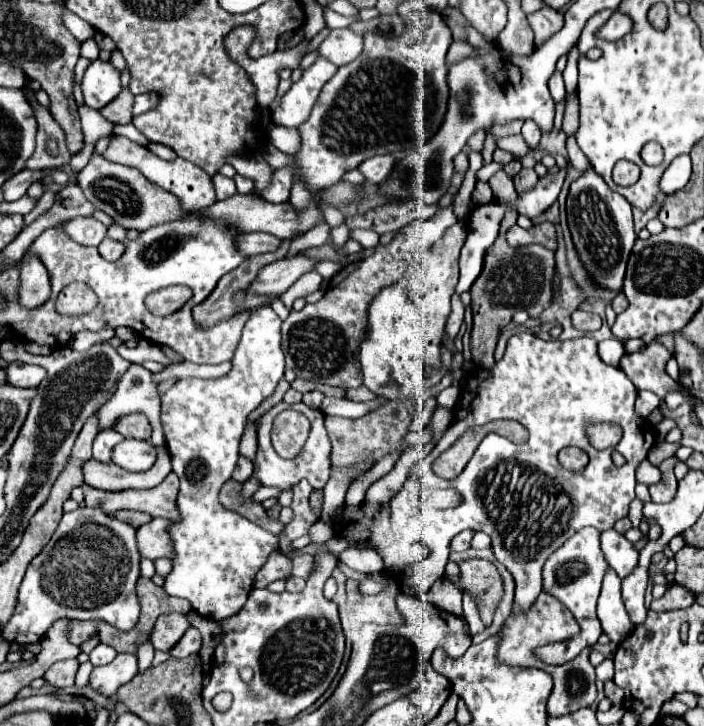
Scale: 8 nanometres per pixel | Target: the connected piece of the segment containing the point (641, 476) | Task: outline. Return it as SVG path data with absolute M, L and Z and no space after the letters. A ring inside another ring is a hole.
M648 459L641 462L636 469L636 480L638 483L646 484L647 486L657 483L661 479L660 470L652 466Z

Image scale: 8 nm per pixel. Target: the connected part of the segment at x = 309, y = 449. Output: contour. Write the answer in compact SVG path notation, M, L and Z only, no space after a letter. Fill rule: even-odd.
M280 402L276 404L274 408L270 408L262 418L260 418L260 428L258 428L258 454L256 454L256 464L254 464L254 476L258 480L260 486L274 486L278 490L292 490L302 478L306 478L316 490L324 488L324 484L328 482L328 476L330 476L330 452L332 452L332 444L328 440L328 434L326 434L326 428L324 428L324 414L320 410L314 410L314 408L308 408L306 404L298 402L298 404L286 404L286 402ZM286 408L294 408L298 412L302 412L310 422L312 422L312 428L310 428L310 436L302 448L302 452L292 458L292 460L284 460L276 454L276 450L272 448L270 444L270 430L272 430L272 420L278 412L286 410Z

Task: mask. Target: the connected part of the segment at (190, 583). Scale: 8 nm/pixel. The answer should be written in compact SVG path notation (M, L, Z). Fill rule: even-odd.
M270 304L254 308L250 322L246 322L244 326L242 340L232 358L232 370L228 376L218 378L218 380L200 380L200 378L178 380L170 390L166 390L160 396L162 398L162 428L166 436L166 446L172 458L172 470L180 478L178 510L182 516L182 522L172 522L172 528L170 528L176 558L172 560L174 568L166 576L164 590L170 596L186 598L200 616L212 618L212 620L224 620L242 610L252 590L254 576L264 566L270 552L278 550L278 536L266 532L264 528L242 518L240 514L230 512L224 506L220 506L218 490L222 488L224 482L230 480L236 468L236 462L240 456L238 444L240 444L240 436L244 432L248 414L256 410L268 396L272 396L272 392L276 390L278 382L284 376L280 326L282 326L282 320L276 316Z

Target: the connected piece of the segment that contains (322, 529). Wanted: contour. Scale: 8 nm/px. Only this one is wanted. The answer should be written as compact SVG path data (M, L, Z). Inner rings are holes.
M318 520L312 528L310 528L310 538L312 538L312 544L326 544L332 536L334 536L334 532L330 530L330 524L324 524L322 520Z

